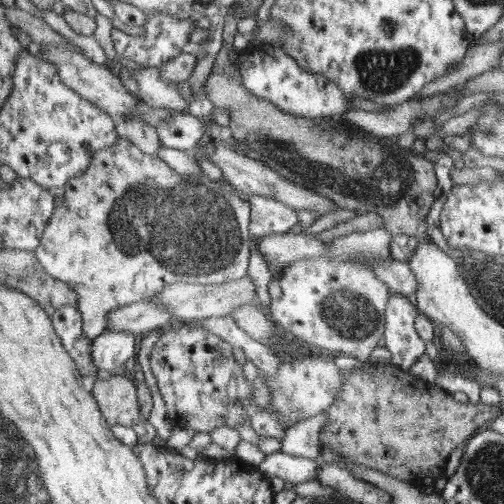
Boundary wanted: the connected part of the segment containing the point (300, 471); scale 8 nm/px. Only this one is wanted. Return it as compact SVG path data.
M280 450L265 456L256 469L269 479L273 480L274 476L279 476L284 481L296 485L299 482L316 479L318 467L320 467L318 458L290 456Z

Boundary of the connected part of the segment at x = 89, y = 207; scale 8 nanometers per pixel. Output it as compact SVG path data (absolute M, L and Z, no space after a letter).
M117 136L117 144L114 147L104 148L102 151L93 153L93 160L88 172L84 175L76 176L74 179L65 183L64 201L56 207L46 231L43 233L42 242L34 250L38 261L44 270L51 274L55 279L65 282L69 288L78 294L77 307L83 317L83 332L86 337L96 338L108 328L108 312L122 308L132 302L144 301L158 294L164 286L178 284L178 282L196 282L204 285L224 284L224 281L234 281L248 276L252 272L252 256L256 256L256 242L250 239L250 214L252 214L252 204L249 200L240 199L240 196L230 194L220 187L220 183L212 180L212 176L203 175L180 175L171 166L157 156L144 153L134 146L127 139Z

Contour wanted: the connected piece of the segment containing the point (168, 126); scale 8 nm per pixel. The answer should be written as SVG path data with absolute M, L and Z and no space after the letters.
M185 110L179 114L175 113L174 116L166 115L156 126L156 130L162 147L190 152L203 138L202 135L209 130L209 122L199 120Z

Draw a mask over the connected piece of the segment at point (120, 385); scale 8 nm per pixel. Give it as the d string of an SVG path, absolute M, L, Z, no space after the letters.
M129 373L100 377L89 383L89 389L112 427L131 427L138 420L136 386Z

